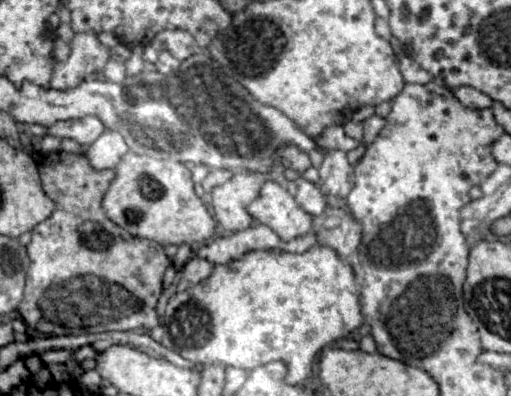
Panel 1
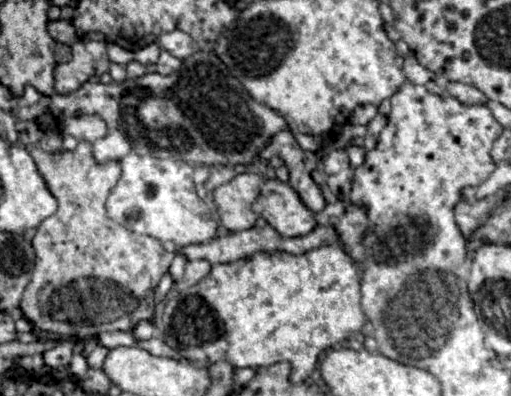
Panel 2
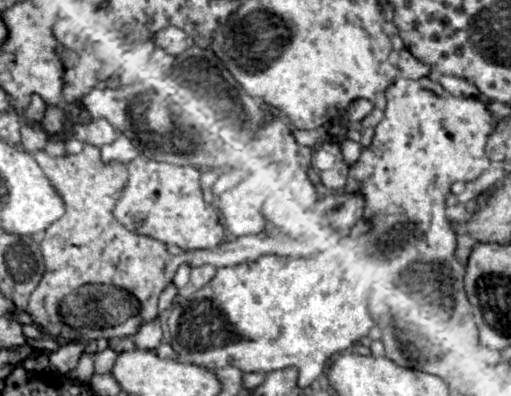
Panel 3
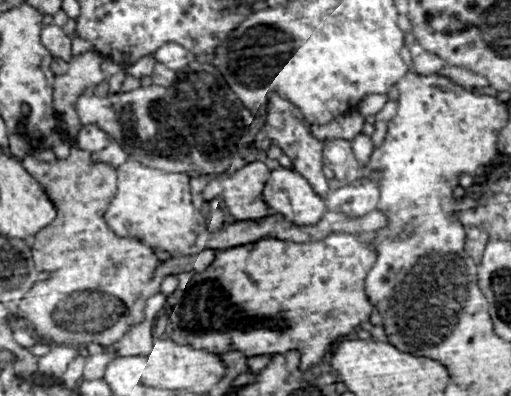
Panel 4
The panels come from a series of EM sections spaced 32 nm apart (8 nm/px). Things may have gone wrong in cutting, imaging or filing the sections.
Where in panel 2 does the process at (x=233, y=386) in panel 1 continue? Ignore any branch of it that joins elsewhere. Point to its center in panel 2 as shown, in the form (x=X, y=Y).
(x=242, y=377)

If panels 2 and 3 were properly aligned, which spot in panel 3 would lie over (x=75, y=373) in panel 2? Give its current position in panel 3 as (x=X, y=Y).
(x=81, y=378)

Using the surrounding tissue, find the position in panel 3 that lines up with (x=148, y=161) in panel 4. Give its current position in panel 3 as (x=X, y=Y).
(x=160, y=155)

